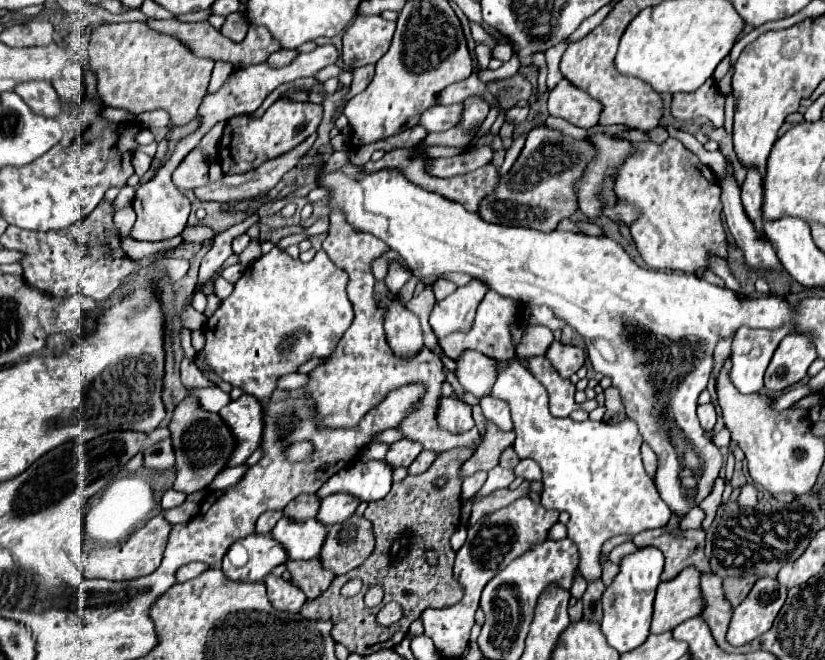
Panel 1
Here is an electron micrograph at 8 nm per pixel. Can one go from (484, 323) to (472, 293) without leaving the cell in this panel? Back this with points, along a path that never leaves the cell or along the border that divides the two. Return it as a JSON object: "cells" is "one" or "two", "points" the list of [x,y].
{"cells":"two","points":[[440,341],[451,334],[466,334],[470,332],[474,324],[478,305],[482,301],[483,296],[486,295],[487,290]]}

